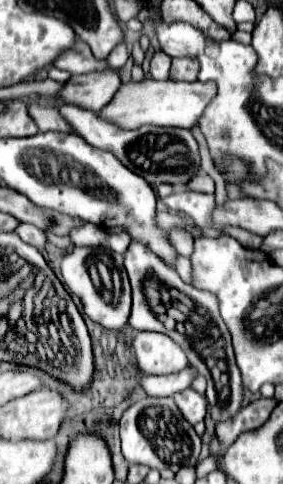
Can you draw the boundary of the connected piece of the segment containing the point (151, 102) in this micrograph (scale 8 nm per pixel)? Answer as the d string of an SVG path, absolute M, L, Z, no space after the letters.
M145 79L141 83L123 83L119 93L115 95L115 101L111 105L105 105L99 113L103 117L111 117L111 121L119 121L125 129L137 129L143 125L155 125L155 127L179 127L179 129L191 129L199 123L201 115L217 95L217 85L213 81L201 83L201 81L153 81Z

